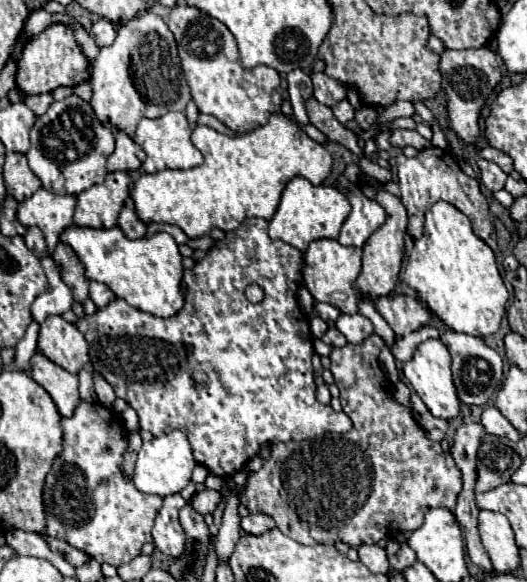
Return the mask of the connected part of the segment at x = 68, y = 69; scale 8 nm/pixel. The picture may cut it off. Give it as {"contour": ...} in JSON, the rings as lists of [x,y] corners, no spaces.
{"contour":[[[53,23],[37,37],[29,39],[17,61],[17,87],[25,97],[51,93],[57,87],[77,87],[91,77],[91,63],[79,49],[73,29],[69,25]]]}

